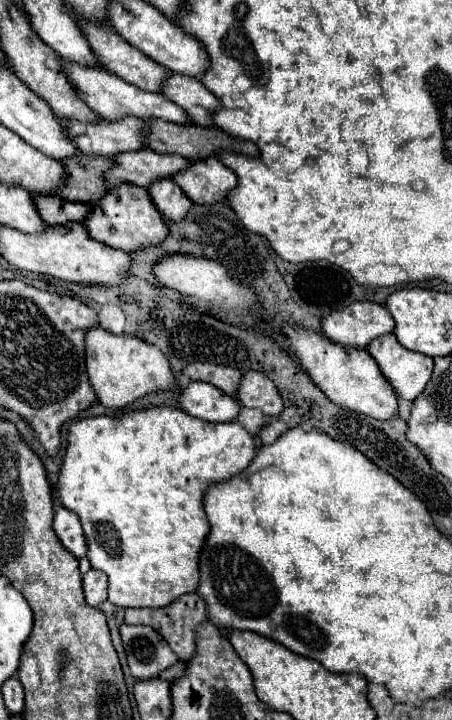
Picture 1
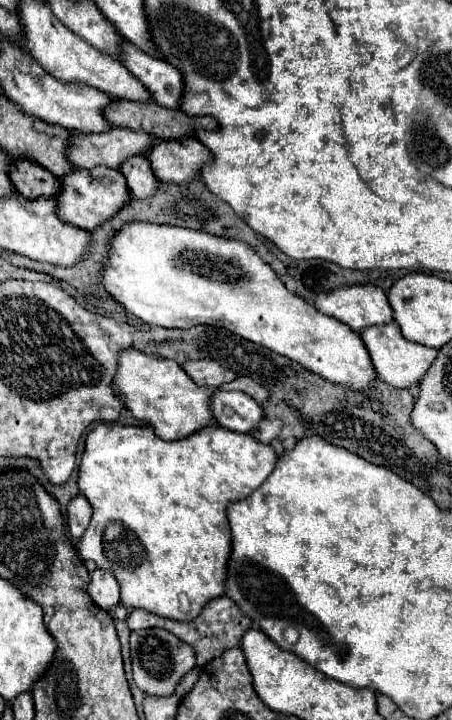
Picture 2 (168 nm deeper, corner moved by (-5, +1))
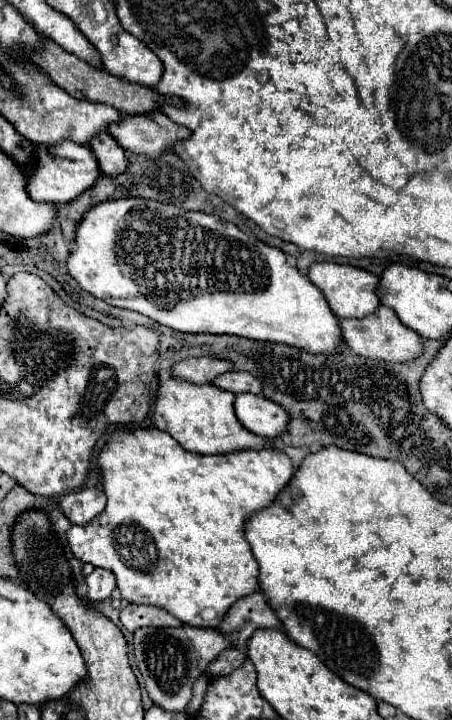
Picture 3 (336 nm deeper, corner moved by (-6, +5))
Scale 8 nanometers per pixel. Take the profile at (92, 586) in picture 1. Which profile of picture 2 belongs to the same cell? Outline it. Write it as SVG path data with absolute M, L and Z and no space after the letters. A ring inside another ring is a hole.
M95 569L91 573L91 583L87 587L87 593L91 601L101 607L101 609L111 609L119 603L119 583L117 579L105 571L105 569Z

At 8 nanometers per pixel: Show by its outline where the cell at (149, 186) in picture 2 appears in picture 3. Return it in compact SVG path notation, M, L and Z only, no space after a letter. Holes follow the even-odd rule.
M110 133L98 135L98 139L94 139L90 149L94 151L94 155L96 155L98 163L100 163L102 173L118 177L118 175L128 171L130 161L128 161L124 149L120 147L120 143Z

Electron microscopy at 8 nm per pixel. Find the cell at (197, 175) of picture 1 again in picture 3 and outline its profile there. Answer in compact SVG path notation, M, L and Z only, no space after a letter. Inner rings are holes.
M164 113L158 115L122 115L118 127L110 127L110 135L130 153L144 155L146 159L158 159L172 151L176 141L188 139L190 129L176 125Z

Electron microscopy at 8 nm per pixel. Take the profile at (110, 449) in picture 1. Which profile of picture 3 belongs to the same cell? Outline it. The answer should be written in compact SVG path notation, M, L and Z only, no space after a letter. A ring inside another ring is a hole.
M154 427L132 429L132 431L130 429L116 429L116 431L110 433L110 439L106 441L106 445L100 449L100 453L96 457L96 471L98 471L100 481L102 481L102 491L108 499L106 507L90 523L72 525L72 529L68 531L68 543L70 543L72 553L78 561L110 569L116 575L118 591L122 593L122 599L126 599L128 603L156 605L160 609L166 609L176 619L180 619L182 623L192 625L192 627L216 627L222 621L224 611L234 601L238 601L240 597L254 593L258 589L258 565L252 557L248 541L244 539L242 523L254 511L268 507L274 501L274 497L278 495L278 491L282 491L286 487L286 483L290 481L290 477L294 473L294 465L292 465L292 461L288 459L286 453L282 453L278 449L264 447L264 449L258 449L258 451L230 451L228 455L202 455L202 453L190 453L190 451L182 449L168 433L162 433L160 429L154 429Z

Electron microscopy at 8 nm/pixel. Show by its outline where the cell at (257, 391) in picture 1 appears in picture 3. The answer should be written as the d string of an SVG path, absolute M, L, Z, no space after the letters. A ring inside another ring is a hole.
M232 371L232 373L226 373L226 375L218 375L218 379L212 381L214 385L218 385L220 389L226 389L226 391L232 391L232 393L262 393L262 385L260 381L250 375L250 373L240 373L240 371Z

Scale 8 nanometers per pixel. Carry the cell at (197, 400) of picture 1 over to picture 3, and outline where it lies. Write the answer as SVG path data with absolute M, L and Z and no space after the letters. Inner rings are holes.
M238 393L234 401L238 421L254 435L260 437L276 437L286 429L288 417L274 401L252 395L252 393Z

